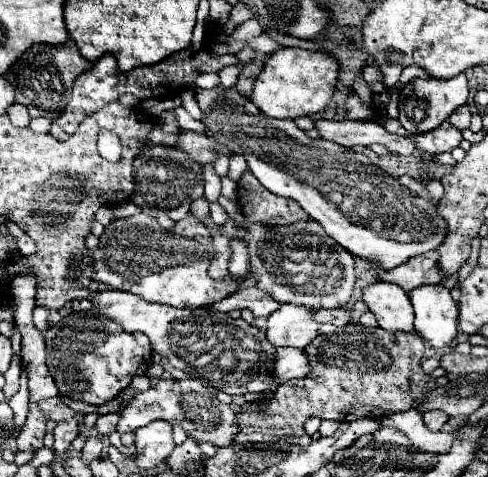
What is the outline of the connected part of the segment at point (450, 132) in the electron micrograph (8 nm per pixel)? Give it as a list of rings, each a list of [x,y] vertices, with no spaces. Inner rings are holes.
[[[449,121],[443,123],[443,127],[437,127],[435,131],[429,131],[427,135],[407,135],[417,147],[423,147],[423,151],[431,153],[445,153],[461,145],[463,137],[461,131],[455,129]]]

